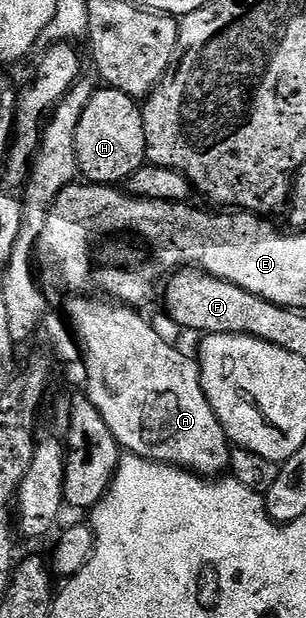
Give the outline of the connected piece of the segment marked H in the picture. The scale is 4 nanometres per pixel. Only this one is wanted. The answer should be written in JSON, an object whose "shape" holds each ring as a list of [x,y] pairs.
{"shape":[[[112,89],[94,90],[77,126],[75,153],[82,180],[93,185],[121,185],[146,162],[142,108],[127,93]]]}

